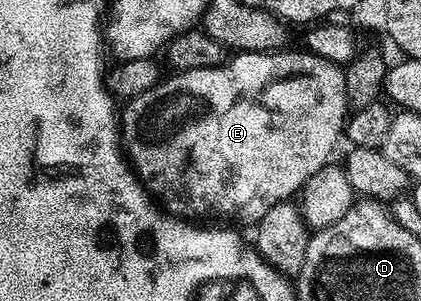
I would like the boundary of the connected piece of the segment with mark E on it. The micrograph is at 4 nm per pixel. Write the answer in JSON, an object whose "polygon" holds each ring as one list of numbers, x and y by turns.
{"polygon":[[290,49,288,52,273,52,268,56,252,52,237,52,223,66,215,68,195,68,174,73,147,92,128,99,129,106,120,111,119,129,123,139,123,150,130,166,133,167,142,186,168,213,186,220,205,220,208,214,218,214,221,218,234,218,237,222,256,224,275,204,288,202,302,189,309,177,328,165,333,157,337,141,342,141,349,101,345,95,345,72,340,65,329,62,317,54]]}

